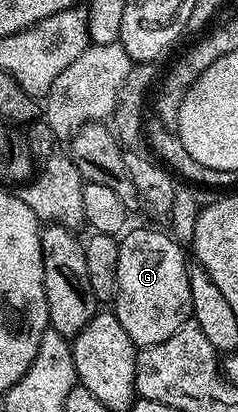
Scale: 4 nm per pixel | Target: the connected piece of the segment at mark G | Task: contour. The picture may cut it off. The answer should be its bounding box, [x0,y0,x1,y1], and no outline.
[116,229,191,347]

